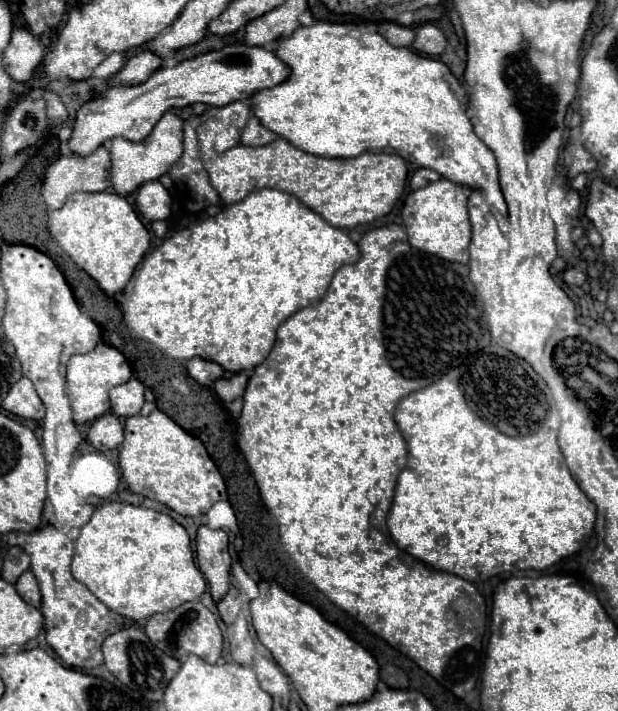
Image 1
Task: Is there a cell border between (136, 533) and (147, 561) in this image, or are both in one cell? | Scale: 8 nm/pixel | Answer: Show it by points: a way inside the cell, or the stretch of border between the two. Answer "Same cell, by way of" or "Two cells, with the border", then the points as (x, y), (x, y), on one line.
Same cell, by way of (145, 551)

